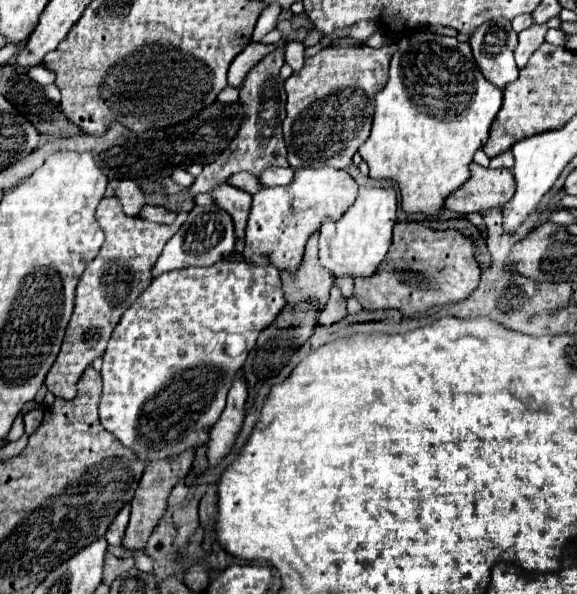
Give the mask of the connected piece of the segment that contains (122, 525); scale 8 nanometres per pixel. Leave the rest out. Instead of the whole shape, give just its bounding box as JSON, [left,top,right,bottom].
[105,506,129,546]

